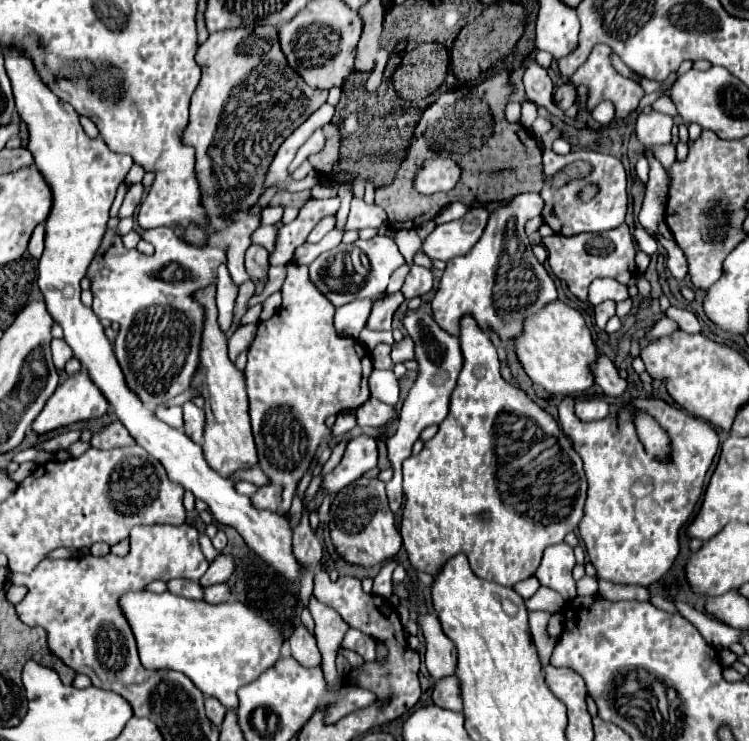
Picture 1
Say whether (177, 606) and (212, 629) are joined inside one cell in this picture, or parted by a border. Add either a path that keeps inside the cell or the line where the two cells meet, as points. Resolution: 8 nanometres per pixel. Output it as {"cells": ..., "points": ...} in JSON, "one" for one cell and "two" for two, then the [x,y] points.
{"cells":"one","points":[[193,615]]}

